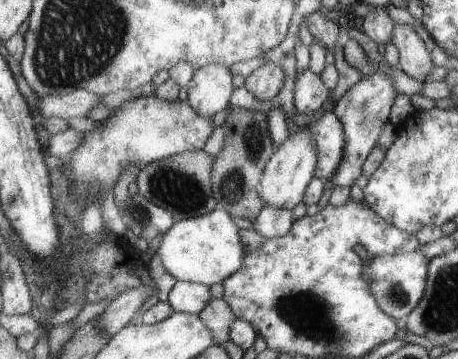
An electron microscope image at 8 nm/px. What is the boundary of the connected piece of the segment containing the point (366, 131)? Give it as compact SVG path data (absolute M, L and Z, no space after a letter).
M384 64L377 74L357 82L343 94L332 108L333 114L339 118L342 124L346 139L338 171L335 171L335 174L329 179L334 186L333 188L347 187L350 189L357 182L357 178L362 175L363 163L373 147L377 145L381 129L392 118L393 104L398 93L391 83L390 75L385 73L386 67Z

